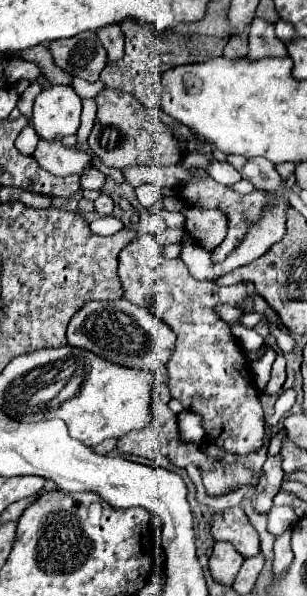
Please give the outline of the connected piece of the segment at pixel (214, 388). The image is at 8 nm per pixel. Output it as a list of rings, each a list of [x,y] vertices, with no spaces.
[[[139,235],[121,251],[119,277],[123,285],[123,299],[141,307],[149,307],[151,313],[159,321],[167,323],[171,331],[177,335],[173,355],[167,363],[169,391],[175,399],[183,403],[187,411],[193,411],[203,417],[203,429],[205,429],[207,441],[235,455],[247,455],[247,453],[259,451],[263,445],[263,433],[265,433],[265,423],[263,423],[265,413],[259,401],[259,389],[255,387],[251,377],[251,363],[243,353],[243,349],[239,347],[239,341],[231,333],[231,325],[225,323],[215,311],[219,303],[241,307],[247,299],[247,283],[241,281],[231,287],[219,287],[213,281],[195,279],[187,271],[187,265],[181,259],[167,259],[163,255],[163,247],[157,243],[153,235]]]

